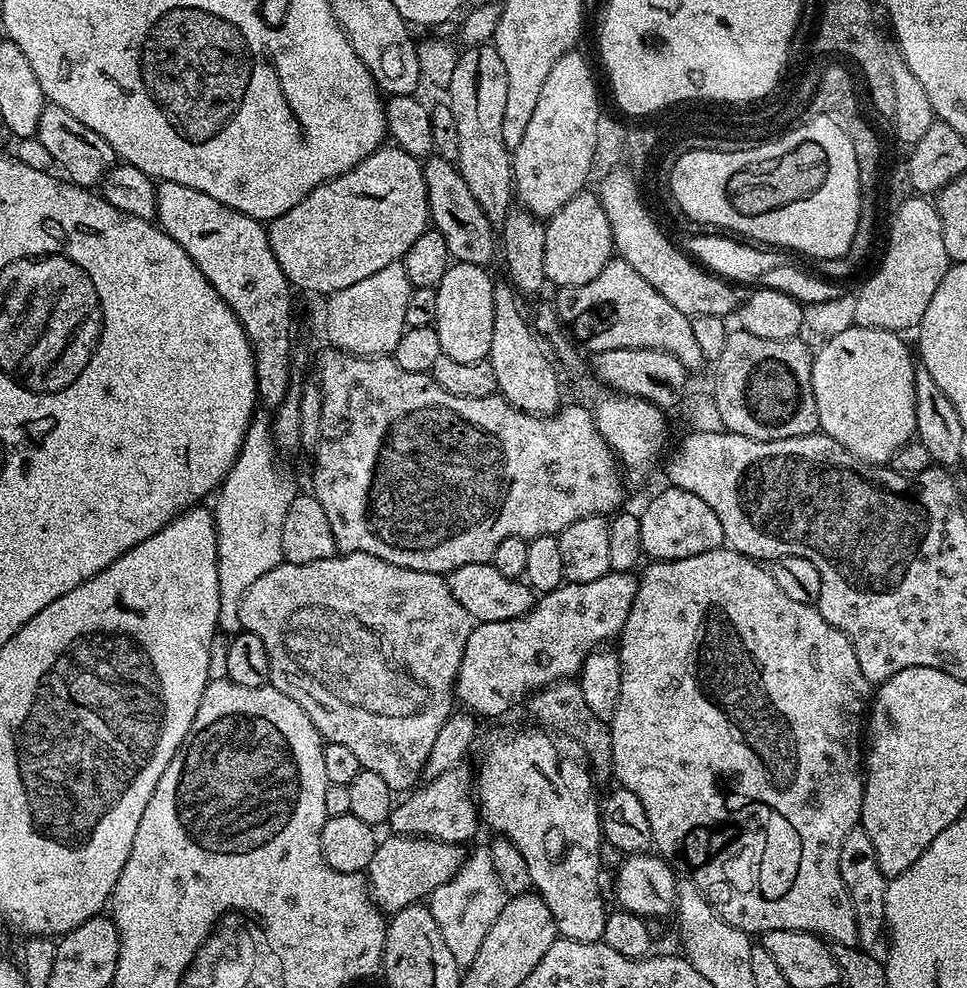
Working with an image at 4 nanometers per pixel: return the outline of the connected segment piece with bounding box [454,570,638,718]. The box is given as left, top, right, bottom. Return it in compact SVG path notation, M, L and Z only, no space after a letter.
M609 570L602 578L594 578L594 582L565 582L552 592L543 593L524 616L510 618L506 622L477 623L470 638L466 638L466 650L462 650L462 662L458 666L454 689L455 699L459 703L461 700L464 703L461 705L477 717L500 716L515 704L523 705L539 688L575 677L586 662L588 653L619 637L636 597L637 583L637 577L632 572Z

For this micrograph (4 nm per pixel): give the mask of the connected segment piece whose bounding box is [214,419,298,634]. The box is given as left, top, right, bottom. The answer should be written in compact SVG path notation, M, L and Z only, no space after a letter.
M253 419L246 430L234 466L214 496L216 545L218 546L218 594L220 595L218 628L221 633L235 634L241 631L240 599L244 597L246 590L250 590L250 586L254 586L254 582L258 582L258 578L262 578L262 574L270 574L270 570L274 570L284 560L282 525L286 518L286 510L290 510L290 502L294 502L298 494L298 488L295 482L284 473L283 466L276 461L276 455L278 455L278 449L272 443L269 421Z

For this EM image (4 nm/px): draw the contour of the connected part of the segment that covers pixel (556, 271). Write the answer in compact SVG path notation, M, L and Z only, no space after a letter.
M595 191L579 192L562 210L547 217L546 230L546 266L544 275L556 286L573 288L579 284L590 282L602 274L604 267L614 256L612 231L606 218L606 210L602 210L602 202Z

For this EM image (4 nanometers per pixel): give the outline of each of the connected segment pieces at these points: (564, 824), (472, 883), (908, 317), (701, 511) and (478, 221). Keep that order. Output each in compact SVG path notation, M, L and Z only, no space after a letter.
M539 727L532 728L500 728L488 740L484 748L484 757L480 760L480 773L477 771L474 776L474 800L478 805L479 819L493 828L493 833L506 837L518 850L522 850L522 858L526 858L526 866L530 869L533 889L544 899L546 906L550 906L550 914L554 914L556 931L563 939L574 942L597 942L604 935L604 896L600 893L600 844L602 845L602 833L600 831L600 809L601 801L596 800L596 788L593 777L587 771L572 772L568 780L560 769L560 756L556 753L556 744L551 740L553 737L547 731Z
M484 846L469 851L454 878L442 882L442 886L432 892L427 901L428 909L434 914L434 922L438 922L438 930L442 930L442 939L460 969L469 968L478 950L482 950L482 941L490 934L490 926L494 926L498 914L502 914L505 899L506 893L498 882L498 874L494 874L494 865Z
M913 194L891 213L892 229L888 232L888 249L880 269L855 293L855 323L862 328L885 328L903 333L904 328L915 329L920 323L934 290L946 278L950 261L946 242L942 242L942 222L935 203L920 194Z
M664 486L664 489L639 513L642 526L642 546L644 556L653 561L677 560L690 558L694 554L709 552L724 544L722 526L714 510L698 498L698 494L690 494L690 490Z
M435 154L429 156L429 160L423 161L423 166L426 190L428 191L428 211L435 231L440 232L442 238L446 238L446 246L453 261L461 264L491 265L492 255L495 252L497 255L498 252L498 236L494 231L493 224L486 218L486 214L482 214L482 206L478 206L474 194L470 194L470 186L466 186L459 167L449 160L443 160L441 156Z

